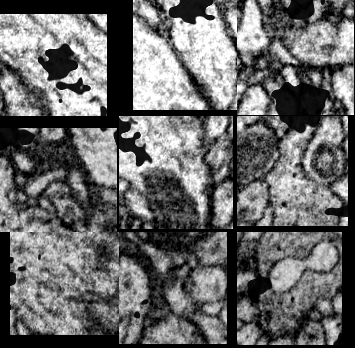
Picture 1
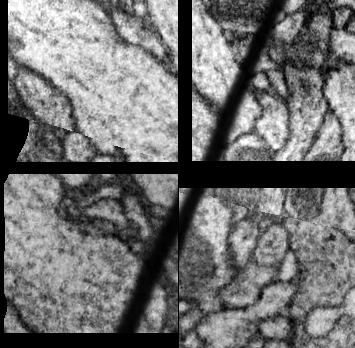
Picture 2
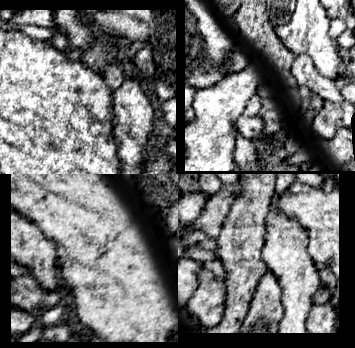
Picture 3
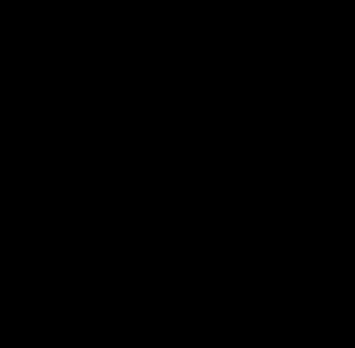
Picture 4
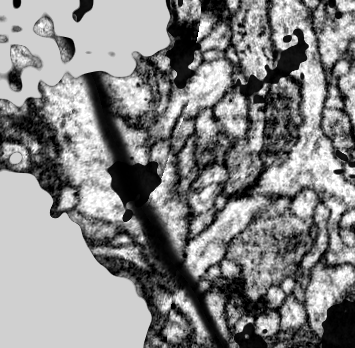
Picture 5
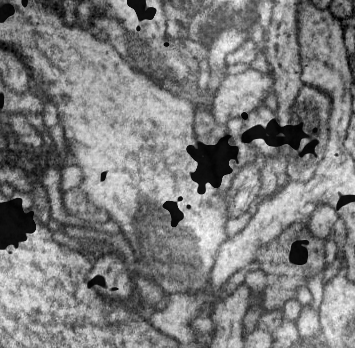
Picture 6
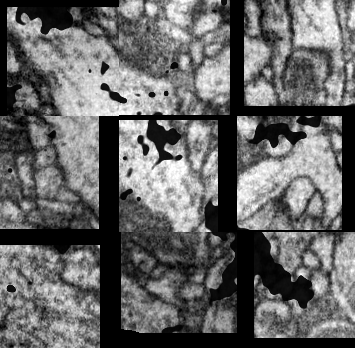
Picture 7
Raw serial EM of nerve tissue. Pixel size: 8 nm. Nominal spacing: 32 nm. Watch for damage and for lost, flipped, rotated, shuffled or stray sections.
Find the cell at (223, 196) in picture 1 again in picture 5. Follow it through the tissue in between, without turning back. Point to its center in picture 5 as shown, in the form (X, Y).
(188, 166)

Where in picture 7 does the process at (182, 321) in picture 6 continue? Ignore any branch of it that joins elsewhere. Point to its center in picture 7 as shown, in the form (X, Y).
(166, 288)

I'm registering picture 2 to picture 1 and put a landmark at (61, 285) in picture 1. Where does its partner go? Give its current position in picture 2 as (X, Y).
(108, 327)

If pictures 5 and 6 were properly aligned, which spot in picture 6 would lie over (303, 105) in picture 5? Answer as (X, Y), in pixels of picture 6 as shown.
(328, 123)

